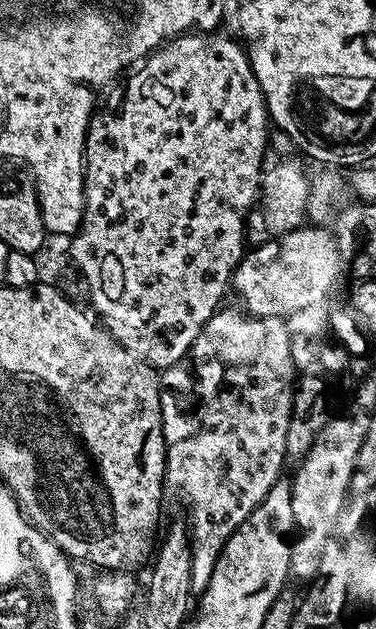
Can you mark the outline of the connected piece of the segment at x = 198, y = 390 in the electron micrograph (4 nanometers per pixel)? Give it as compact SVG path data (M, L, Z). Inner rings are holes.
M227 307L217 310L216 314L210 317L210 321L206 321L206 325L198 333L194 345L190 345L188 354L177 361L173 367L163 368L160 377L162 429L164 430L164 444L166 445L164 481L167 490L171 494L173 491L178 498L184 499L185 505L188 506L188 520L186 520L186 523L190 528L192 537L192 578L200 585L207 583L208 578L212 576L212 570L226 545L226 541L230 541L230 537L238 529L238 525L242 525L242 521L246 521L246 517L250 517L250 513L254 513L254 509L266 497L266 493L270 493L270 489L275 485L276 480L281 478L283 471L280 470L283 469L284 463L286 464L288 453L286 433L292 416L292 392L298 379L298 368L296 368L290 357L290 340L286 333L284 319L258 317L257 315L249 315L243 309L235 311L234 308Z

